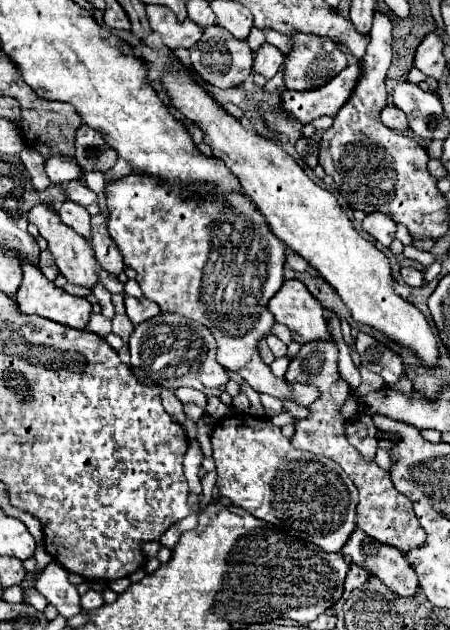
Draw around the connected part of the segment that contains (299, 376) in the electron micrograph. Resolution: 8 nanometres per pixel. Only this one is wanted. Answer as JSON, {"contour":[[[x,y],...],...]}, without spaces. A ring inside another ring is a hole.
{"contour":[[[315,340],[313,344],[301,346],[299,354],[291,360],[289,370],[285,378],[289,382],[301,382],[301,384],[311,384],[321,390],[321,398],[315,400],[309,410],[309,418],[297,420],[295,424],[295,436],[291,438],[291,444],[299,450],[307,450],[313,454],[327,456],[335,460],[347,476],[353,480],[353,484],[359,490],[359,506],[357,506],[357,526],[365,530],[371,538],[395,546],[401,552],[409,552],[411,548],[417,548],[425,542],[425,530],[421,528],[411,502],[399,494],[391,482],[391,476],[387,470],[381,470],[375,462],[363,460],[363,456],[347,442],[345,438],[345,420],[341,418],[341,406],[351,394],[349,384],[339,376],[337,370],[337,360],[339,360],[339,348],[337,342],[333,340]]]}

